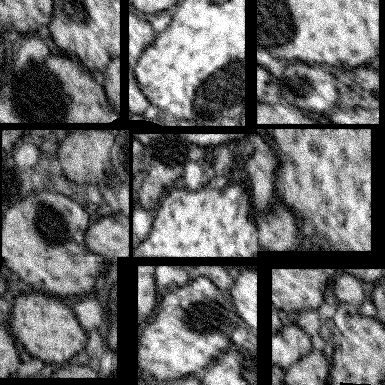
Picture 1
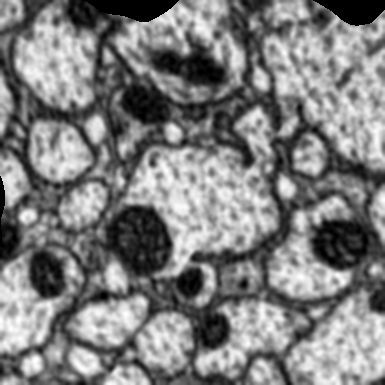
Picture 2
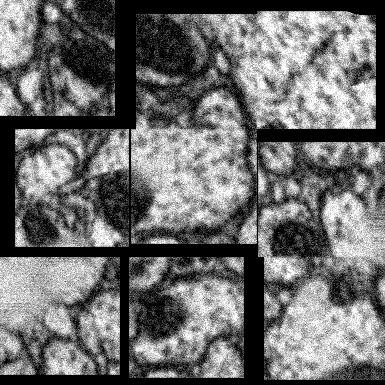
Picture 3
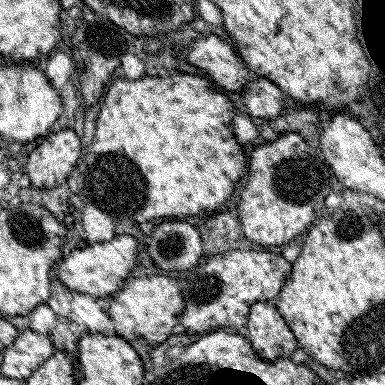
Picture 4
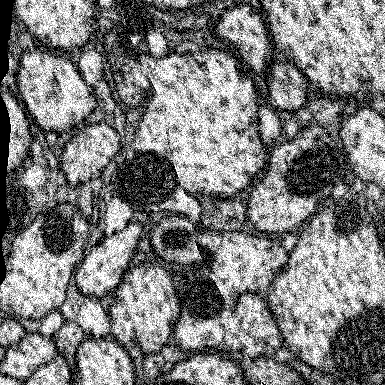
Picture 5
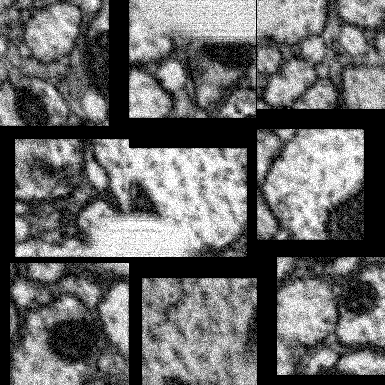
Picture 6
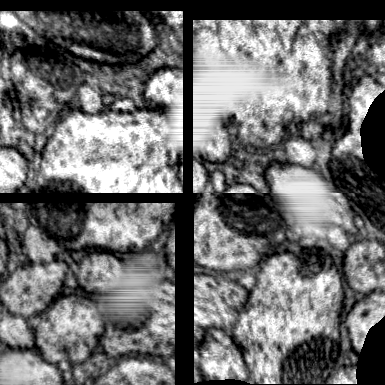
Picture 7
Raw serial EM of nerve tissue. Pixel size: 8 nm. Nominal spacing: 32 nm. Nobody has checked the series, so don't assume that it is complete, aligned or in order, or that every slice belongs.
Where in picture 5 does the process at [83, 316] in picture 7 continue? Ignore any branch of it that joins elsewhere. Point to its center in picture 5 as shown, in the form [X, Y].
[145, 307]

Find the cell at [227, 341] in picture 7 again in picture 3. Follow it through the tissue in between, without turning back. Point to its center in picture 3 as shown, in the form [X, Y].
[224, 373]

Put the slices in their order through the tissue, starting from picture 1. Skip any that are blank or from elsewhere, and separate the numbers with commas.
1, 6, 2, 4, 5, 3, 7

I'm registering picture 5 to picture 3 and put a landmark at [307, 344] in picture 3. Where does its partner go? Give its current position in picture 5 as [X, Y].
[314, 289]

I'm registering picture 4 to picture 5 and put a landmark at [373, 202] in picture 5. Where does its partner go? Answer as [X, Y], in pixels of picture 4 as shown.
[370, 209]

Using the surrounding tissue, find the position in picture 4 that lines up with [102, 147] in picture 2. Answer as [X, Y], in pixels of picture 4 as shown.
[69, 89]

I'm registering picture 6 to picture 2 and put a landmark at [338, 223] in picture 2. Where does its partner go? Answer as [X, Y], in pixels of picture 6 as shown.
[67, 321]

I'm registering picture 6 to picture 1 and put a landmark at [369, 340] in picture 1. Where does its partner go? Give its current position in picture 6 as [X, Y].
[378, 91]

